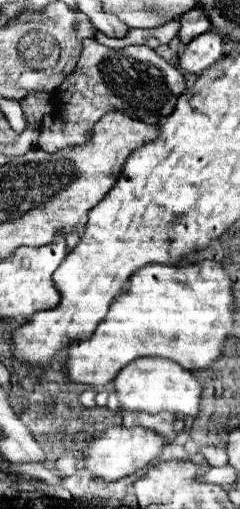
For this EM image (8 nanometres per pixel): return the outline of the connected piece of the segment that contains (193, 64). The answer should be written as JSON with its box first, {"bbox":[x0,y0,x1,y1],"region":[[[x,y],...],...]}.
{"bbox":[178,31,224,75],"region":[[[206,31],[206,33],[198,35],[196,39],[192,39],[184,47],[178,61],[180,61],[180,69],[198,75],[198,73],[202,73],[206,67],[210,67],[212,63],[216,63],[222,57],[224,57],[222,37],[218,33],[214,33],[214,31]]]}

